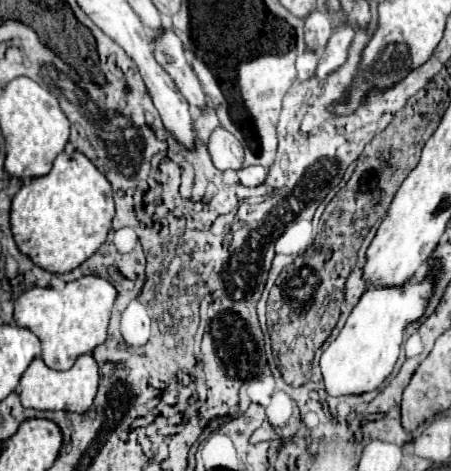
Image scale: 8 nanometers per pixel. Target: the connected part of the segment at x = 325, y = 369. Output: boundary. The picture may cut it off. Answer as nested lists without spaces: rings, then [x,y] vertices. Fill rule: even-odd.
[[[413,279],[403,287],[371,287],[361,295],[339,337],[321,355],[321,373],[329,395],[339,397],[375,391],[391,375],[399,359],[403,329],[423,315],[425,303],[431,297],[431,285],[429,279]]]

